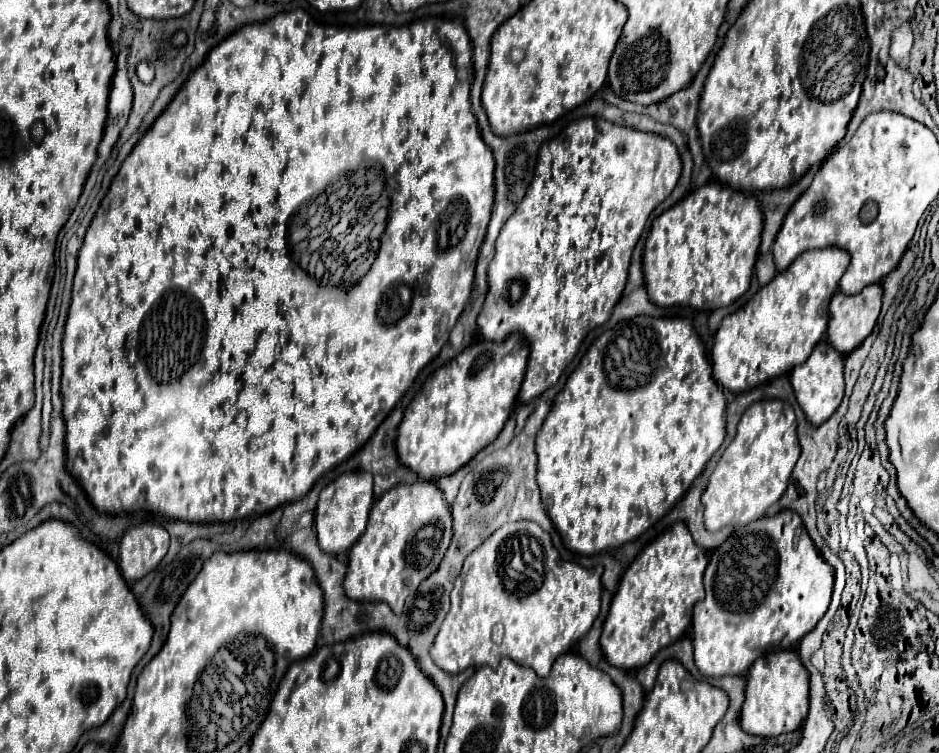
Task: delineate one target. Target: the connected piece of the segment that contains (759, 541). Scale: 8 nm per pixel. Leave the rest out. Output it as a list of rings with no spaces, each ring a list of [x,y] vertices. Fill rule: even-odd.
[[[781,511],[739,527],[711,553],[705,571],[705,599],[697,601],[693,609],[693,647],[699,673],[705,677],[745,675],[763,651],[795,647],[825,615],[831,603],[833,579],[833,567],[819,555],[795,511]]]

